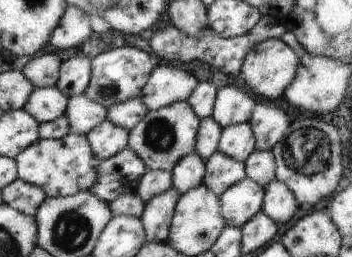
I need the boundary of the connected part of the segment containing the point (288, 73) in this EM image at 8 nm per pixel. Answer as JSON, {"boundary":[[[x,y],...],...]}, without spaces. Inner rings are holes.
{"boundary":[[[268,39],[258,42],[252,50],[248,51],[241,68],[241,76],[244,77],[254,94],[274,102],[284,96],[287,88],[299,74],[300,67],[301,61],[290,46],[286,45],[282,39]]]}

